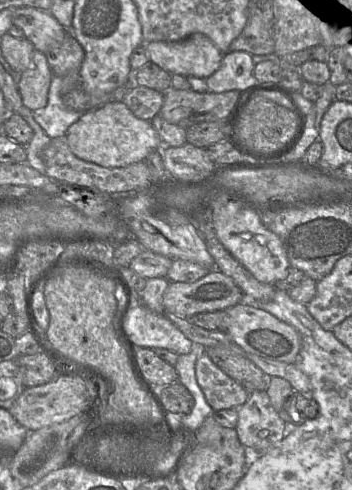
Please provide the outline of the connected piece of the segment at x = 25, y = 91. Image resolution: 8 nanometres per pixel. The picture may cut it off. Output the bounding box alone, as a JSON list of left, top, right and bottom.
[16,49,52,111]

